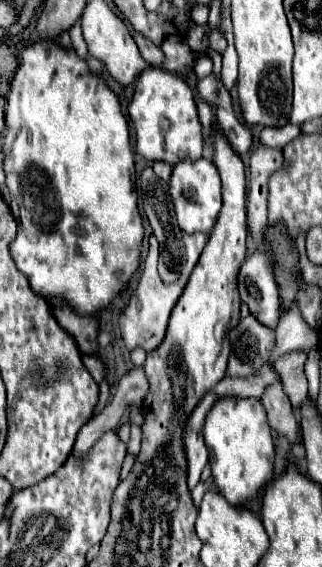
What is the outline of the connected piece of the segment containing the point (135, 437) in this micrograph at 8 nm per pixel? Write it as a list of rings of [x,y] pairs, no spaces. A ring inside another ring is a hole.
[[[131,425],[130,440],[126,443],[127,453],[138,455],[141,448],[142,430],[140,426]]]

